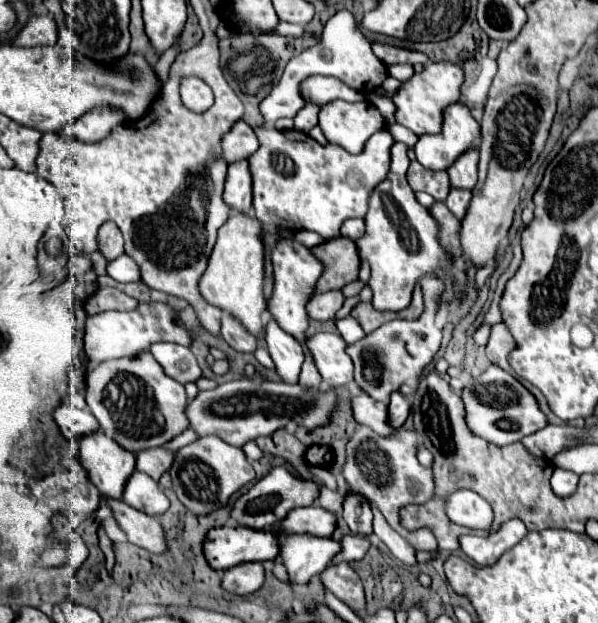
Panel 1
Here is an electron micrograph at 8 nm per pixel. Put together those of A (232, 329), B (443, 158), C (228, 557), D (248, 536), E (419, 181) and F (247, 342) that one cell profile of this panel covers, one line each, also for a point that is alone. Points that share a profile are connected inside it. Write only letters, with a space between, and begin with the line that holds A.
A F
B
C D
E

